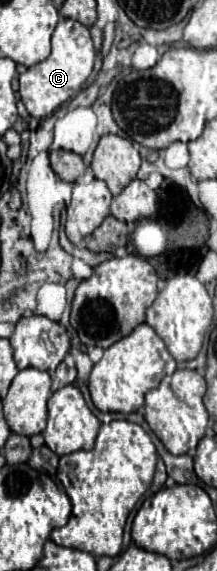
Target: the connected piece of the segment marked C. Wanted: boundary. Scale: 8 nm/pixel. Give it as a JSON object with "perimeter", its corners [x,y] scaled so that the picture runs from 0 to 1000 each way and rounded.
{"perimeter":[[[276,33],[240,58],[240,93],[221,103],[129,117],[92,131],[92,173],[120,184],[129,198],[166,208],[240,201],[295,177],[332,173],[396,145],[433,121],[442,89],[424,82],[410,49],[341,33]]]}

